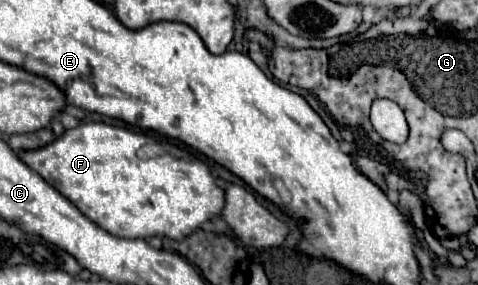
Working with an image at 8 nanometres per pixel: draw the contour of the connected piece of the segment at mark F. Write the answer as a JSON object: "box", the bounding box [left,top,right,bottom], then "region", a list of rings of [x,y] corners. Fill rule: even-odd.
{"box":[20,122,226,240],"region":[[[84,122],[78,128],[66,130],[60,138],[56,138],[44,148],[20,152],[20,158],[62,196],[66,196],[84,216],[88,216],[94,224],[118,238],[166,236],[174,240],[184,240],[192,236],[204,222],[218,218],[226,204],[224,190],[216,184],[210,166],[192,150],[180,148],[170,142],[158,142],[148,134],[132,132],[122,126],[112,126],[104,122]],[[152,144],[154,154],[146,156],[146,152],[142,150]]]}

